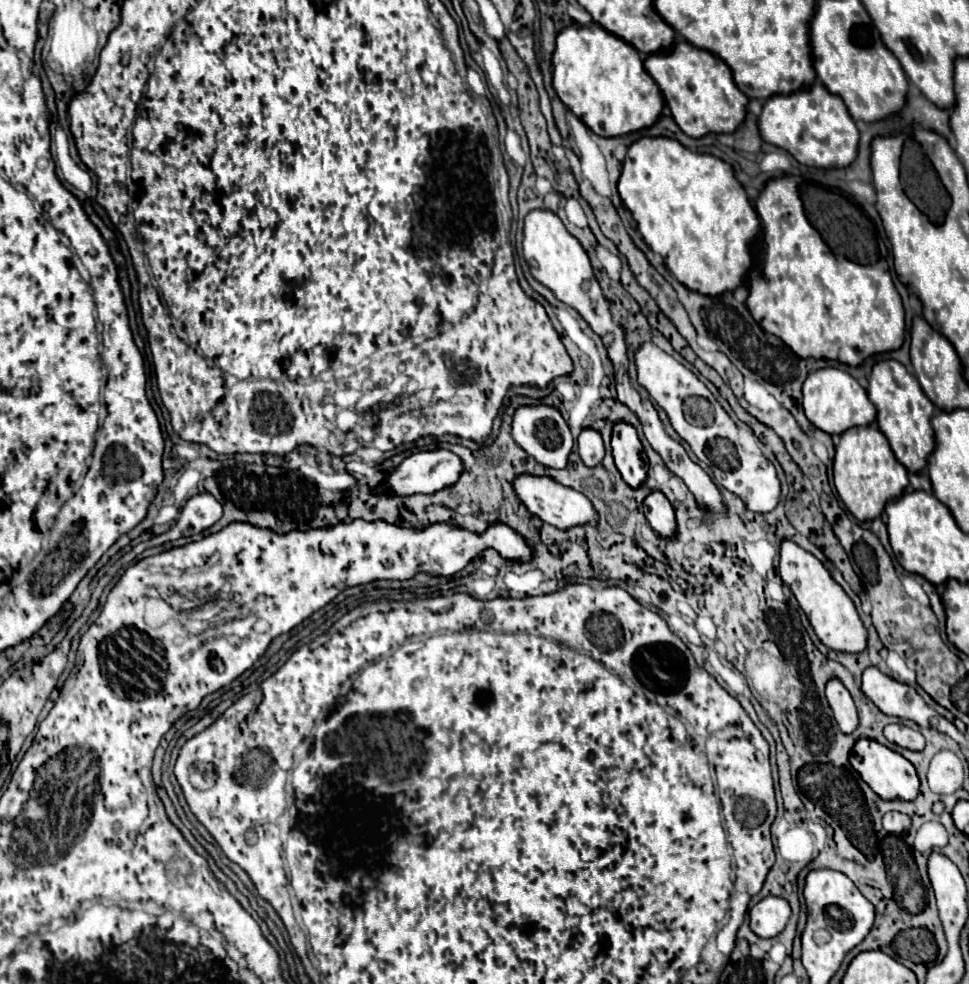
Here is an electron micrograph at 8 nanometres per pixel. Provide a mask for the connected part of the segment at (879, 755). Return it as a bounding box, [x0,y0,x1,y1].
[849,738,919,800]

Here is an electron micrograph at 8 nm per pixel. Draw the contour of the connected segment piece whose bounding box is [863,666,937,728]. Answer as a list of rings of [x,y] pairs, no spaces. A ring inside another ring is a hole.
[[[875,666],[863,672],[863,692],[883,714],[913,720],[921,728],[929,728],[929,720],[937,716],[937,712],[925,704],[913,686],[885,676]]]

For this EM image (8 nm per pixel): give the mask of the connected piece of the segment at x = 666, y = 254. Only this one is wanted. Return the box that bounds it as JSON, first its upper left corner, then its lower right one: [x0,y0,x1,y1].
[619,138,761,296]

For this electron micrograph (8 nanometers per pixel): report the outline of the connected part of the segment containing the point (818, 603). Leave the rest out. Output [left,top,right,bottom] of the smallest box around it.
[781,542,867,654]

